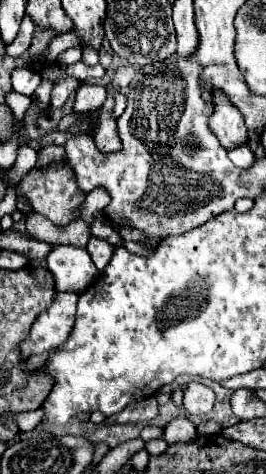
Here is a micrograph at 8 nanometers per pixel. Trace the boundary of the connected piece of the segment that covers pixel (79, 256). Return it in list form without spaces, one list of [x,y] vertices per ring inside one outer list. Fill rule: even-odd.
[[[71,245],[53,247],[45,261],[47,269],[55,277],[57,291],[83,293],[99,277],[99,271],[91,261],[91,255],[87,253],[87,249],[81,247]]]

